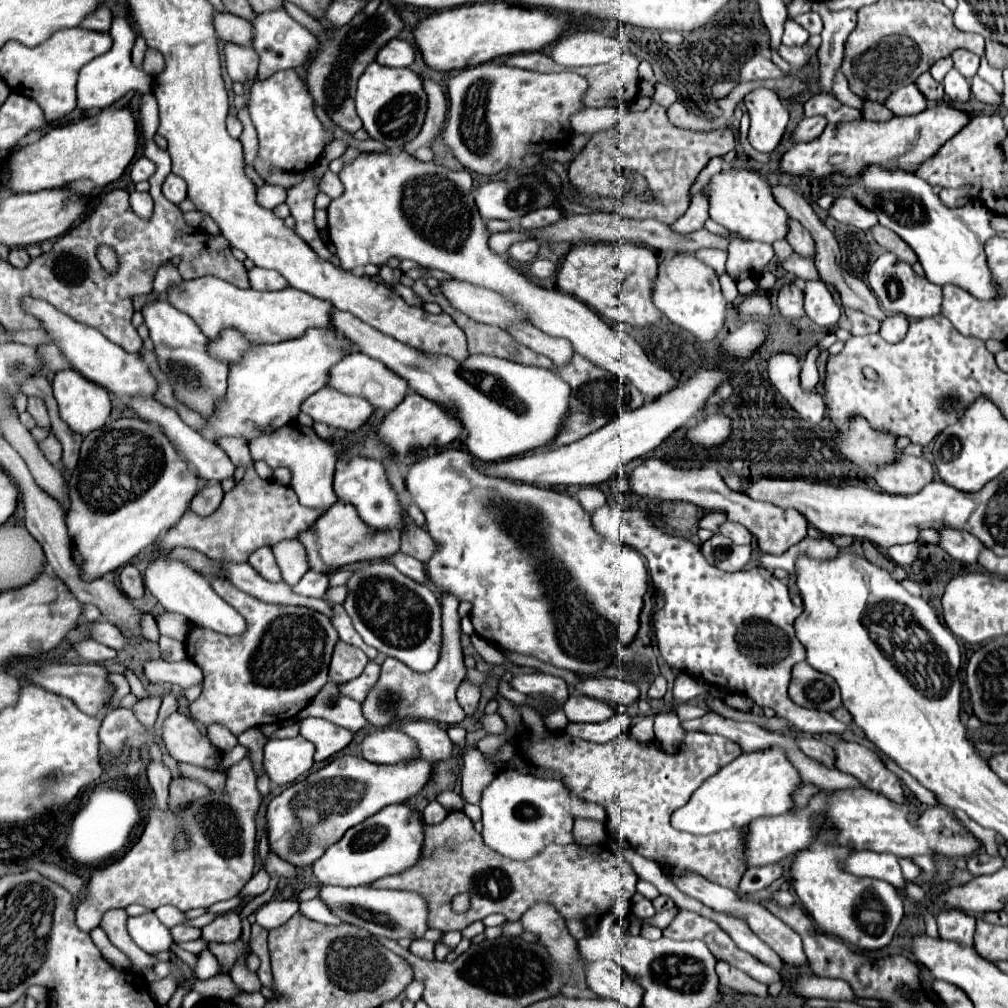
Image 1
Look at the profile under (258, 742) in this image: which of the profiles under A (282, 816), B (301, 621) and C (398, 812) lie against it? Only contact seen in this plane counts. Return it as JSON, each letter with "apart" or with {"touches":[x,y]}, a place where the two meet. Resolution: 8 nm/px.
{"A":"apart","B":{"touches":[248,729]},"C":"apart"}

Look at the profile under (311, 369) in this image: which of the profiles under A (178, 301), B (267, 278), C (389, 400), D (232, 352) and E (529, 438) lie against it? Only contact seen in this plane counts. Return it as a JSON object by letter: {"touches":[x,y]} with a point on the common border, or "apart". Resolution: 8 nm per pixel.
{"A":{"touches":[294,337]},"B":"apart","C":{"touches":[335,364]},"D":{"touches":[242,355]},"E":{"touches":[345,337]}}

